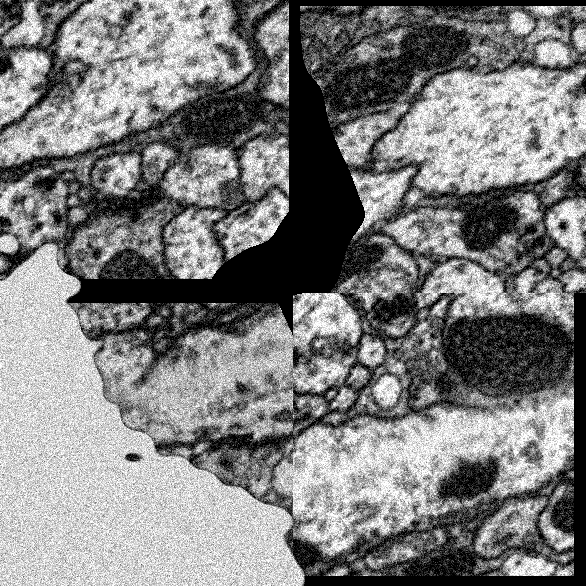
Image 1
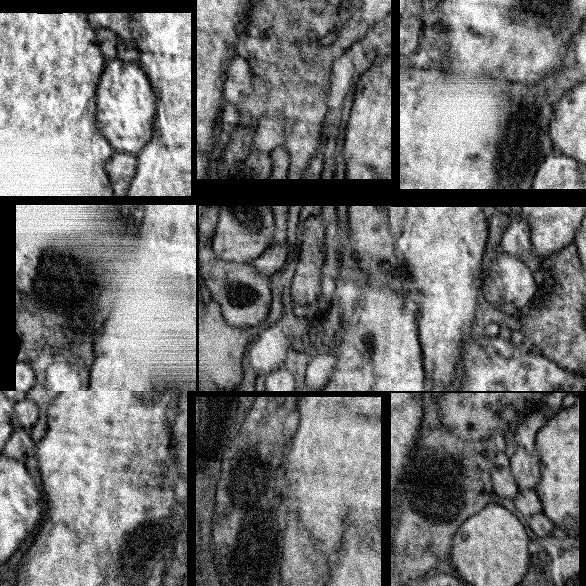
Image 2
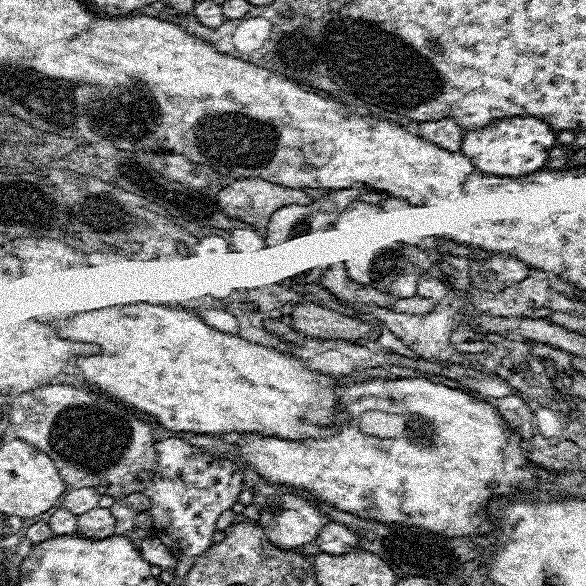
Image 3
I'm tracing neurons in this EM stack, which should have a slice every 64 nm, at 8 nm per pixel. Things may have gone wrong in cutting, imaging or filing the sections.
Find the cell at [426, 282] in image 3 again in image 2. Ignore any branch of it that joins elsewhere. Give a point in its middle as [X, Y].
[271, 134]

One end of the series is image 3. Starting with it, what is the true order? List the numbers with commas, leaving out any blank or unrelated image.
3, 2, 1

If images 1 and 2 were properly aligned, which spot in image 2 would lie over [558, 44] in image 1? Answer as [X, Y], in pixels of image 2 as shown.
[315, 360]

